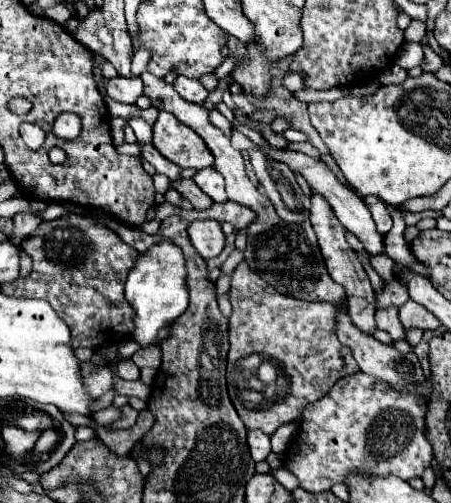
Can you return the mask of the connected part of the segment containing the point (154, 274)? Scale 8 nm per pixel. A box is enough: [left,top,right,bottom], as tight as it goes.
[126,241,188,349]

